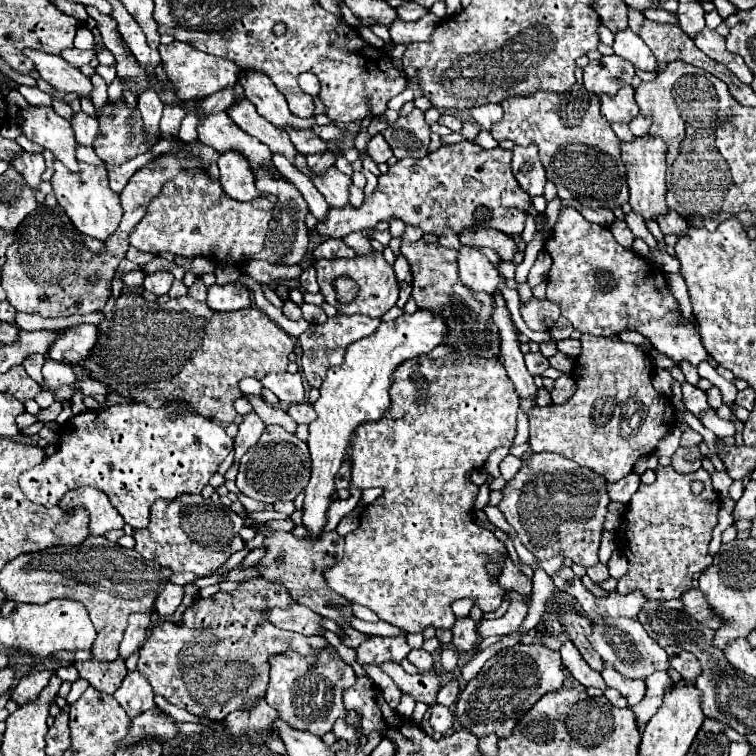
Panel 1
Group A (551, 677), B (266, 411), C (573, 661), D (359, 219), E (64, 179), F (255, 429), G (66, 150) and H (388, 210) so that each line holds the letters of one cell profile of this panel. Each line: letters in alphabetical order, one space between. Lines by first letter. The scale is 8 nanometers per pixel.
A
B
C
D H
E
F
G

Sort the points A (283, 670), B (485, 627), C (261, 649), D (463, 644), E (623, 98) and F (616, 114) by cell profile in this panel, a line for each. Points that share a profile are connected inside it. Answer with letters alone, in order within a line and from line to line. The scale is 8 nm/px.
A
B
C
D
E F

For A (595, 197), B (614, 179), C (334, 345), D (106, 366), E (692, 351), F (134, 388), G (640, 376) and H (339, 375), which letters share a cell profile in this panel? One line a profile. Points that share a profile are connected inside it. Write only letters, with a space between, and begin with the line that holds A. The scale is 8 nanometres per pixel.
A B
C
D F
E
G
H

